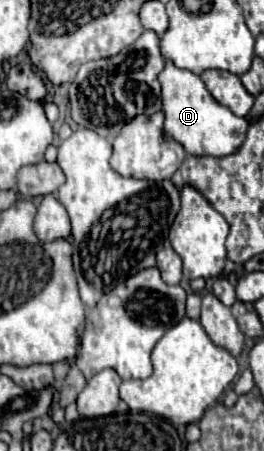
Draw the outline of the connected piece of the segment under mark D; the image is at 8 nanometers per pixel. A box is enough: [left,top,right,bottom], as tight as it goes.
[158,59,248,157]

